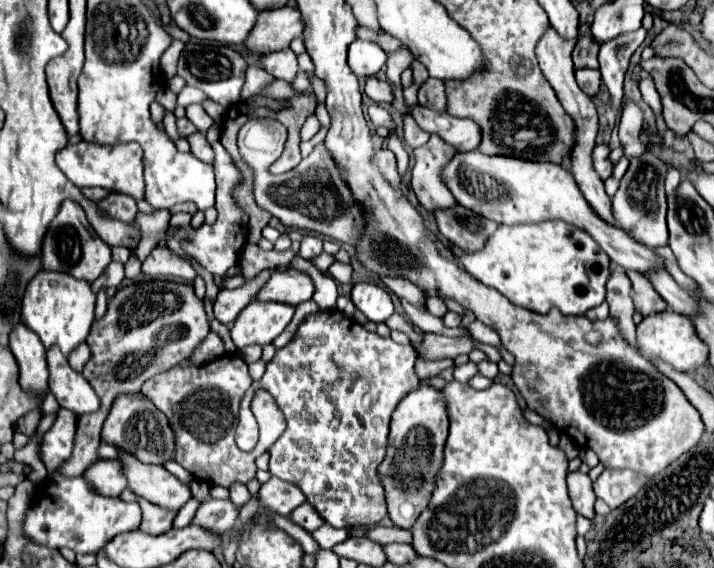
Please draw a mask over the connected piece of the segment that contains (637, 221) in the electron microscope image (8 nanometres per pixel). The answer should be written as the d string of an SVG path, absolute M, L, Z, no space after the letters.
M652 153L630 159L630 167L620 181L616 195L612 197L612 215L614 215L616 223L626 233L630 233L638 243L644 243L646 247L652 247L652 249L664 247L668 243L664 177L666 177L666 167Z

